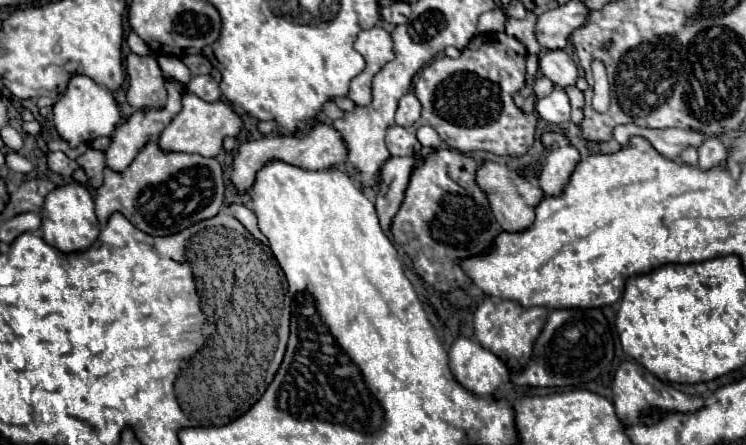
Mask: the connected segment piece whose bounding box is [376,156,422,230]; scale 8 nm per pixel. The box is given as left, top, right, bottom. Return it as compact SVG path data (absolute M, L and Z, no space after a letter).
M422 156L410 158L390 158L380 170L380 190L376 196L376 212L382 230L390 228L394 214L402 204L402 192L406 190L406 180L410 178L410 168L418 164Z

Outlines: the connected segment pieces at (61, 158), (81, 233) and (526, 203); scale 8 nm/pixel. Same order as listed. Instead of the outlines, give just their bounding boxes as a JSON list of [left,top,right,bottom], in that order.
[[48,152,78,176],[42,182,100,252],[476,160,544,232]]

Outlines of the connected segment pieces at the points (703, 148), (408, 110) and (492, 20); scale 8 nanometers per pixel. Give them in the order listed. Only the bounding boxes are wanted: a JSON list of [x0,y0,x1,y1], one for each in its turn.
[[698,136,726,170],[396,92,420,126],[478,7,504,32]]

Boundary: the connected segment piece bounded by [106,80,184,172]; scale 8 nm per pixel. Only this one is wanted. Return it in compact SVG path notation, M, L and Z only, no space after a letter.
M166 80L166 90L168 90L168 98L166 104L162 108L148 108L148 110L138 110L134 112L126 122L118 124L112 136L112 144L106 150L106 164L114 170L122 170L126 168L126 164L130 164L130 160L134 160L134 156L138 154L138 150L148 142L148 140L158 140L162 130L170 124L170 120L182 110L182 94L184 94L184 84L180 84L178 80Z

